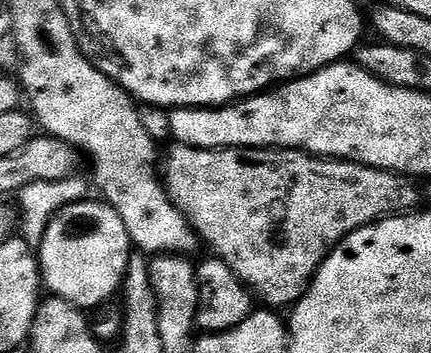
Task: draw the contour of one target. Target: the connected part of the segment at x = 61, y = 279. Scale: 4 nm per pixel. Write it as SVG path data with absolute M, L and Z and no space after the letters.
M92 200L73 202L54 214L44 231L41 245L36 249L43 286L53 296L83 311L101 310L107 304L105 301L121 290L132 252L124 219L120 219L105 200Z

